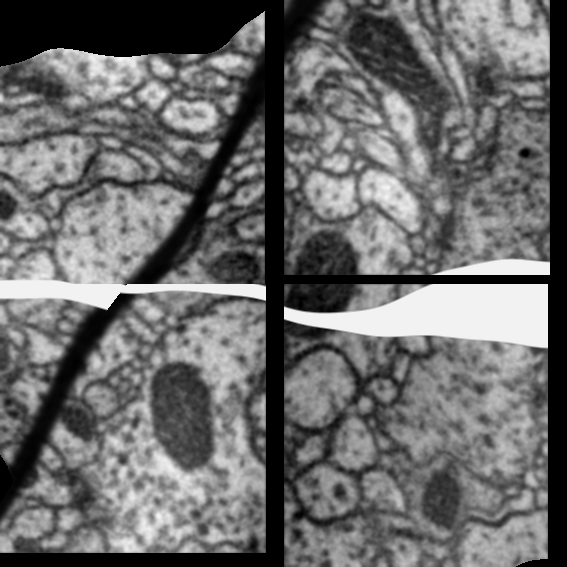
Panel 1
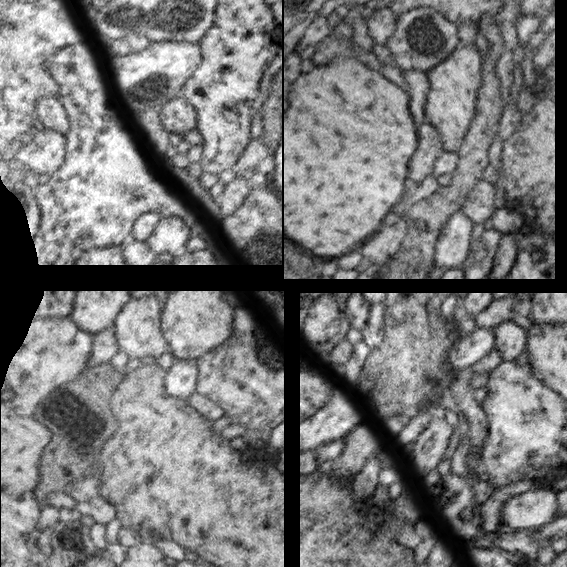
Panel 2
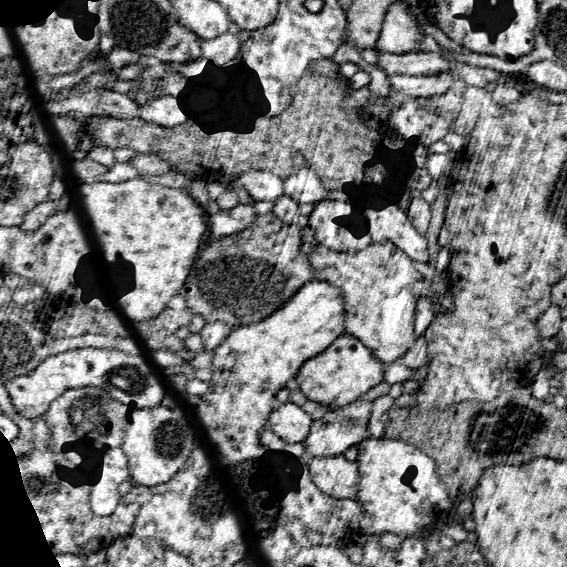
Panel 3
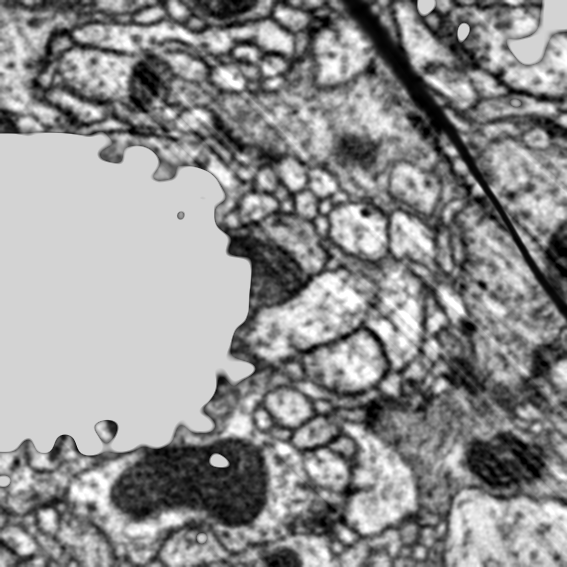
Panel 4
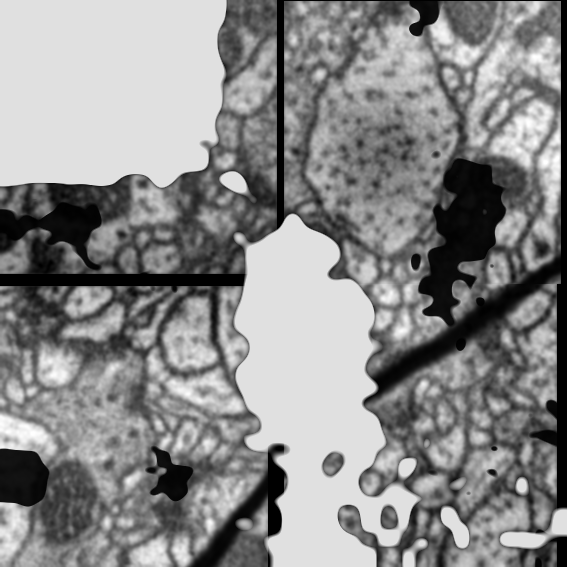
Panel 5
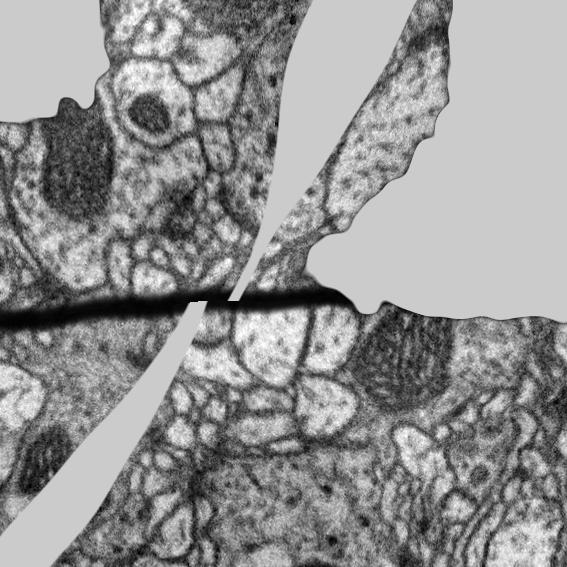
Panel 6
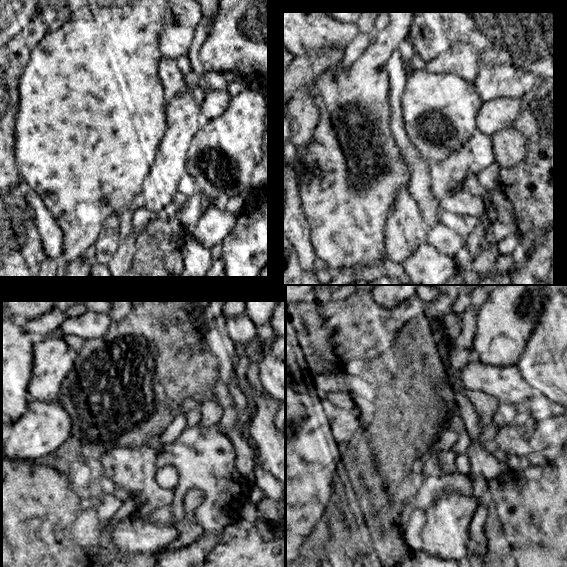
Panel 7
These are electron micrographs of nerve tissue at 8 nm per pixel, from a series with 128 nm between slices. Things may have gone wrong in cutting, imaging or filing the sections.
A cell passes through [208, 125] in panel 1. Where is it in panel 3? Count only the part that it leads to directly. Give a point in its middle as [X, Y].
[167, 110]

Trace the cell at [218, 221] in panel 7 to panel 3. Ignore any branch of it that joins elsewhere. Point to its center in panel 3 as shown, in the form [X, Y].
[97, 101]

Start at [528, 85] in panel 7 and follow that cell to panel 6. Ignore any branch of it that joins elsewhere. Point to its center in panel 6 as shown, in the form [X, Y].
[197, 60]

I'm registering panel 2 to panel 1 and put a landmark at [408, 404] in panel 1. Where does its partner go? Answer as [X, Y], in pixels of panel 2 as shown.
[157, 405]

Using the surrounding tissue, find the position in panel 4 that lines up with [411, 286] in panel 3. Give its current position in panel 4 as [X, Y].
[427, 301]

